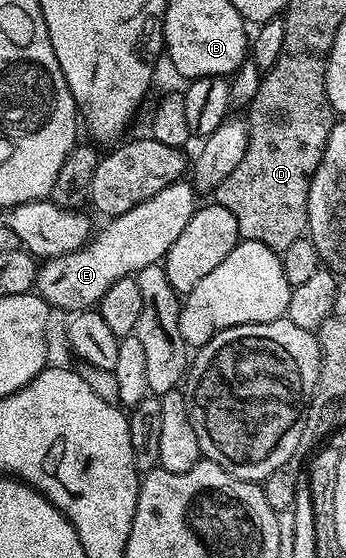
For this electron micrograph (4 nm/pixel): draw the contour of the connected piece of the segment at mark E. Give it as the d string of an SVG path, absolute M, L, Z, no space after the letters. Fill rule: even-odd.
M179 180L168 184L168 188L164 188L164 192L156 192L156 196L144 200L144 204L136 204L136 208L128 208L128 212L113 215L107 221L110 223L99 234L97 231L90 241L81 246L79 250L73 250L64 256L47 258L41 263L36 283L37 293L41 294L43 300L55 311L77 312L97 307L104 292L108 292L108 288L112 288L112 284L116 284L116 280L137 275L140 268L148 268L148 264L159 264L165 259L168 248L172 248L172 244L176 244L180 232L184 232L188 220L192 220L196 209L194 197L196 197L196 191L193 185L189 181Z

